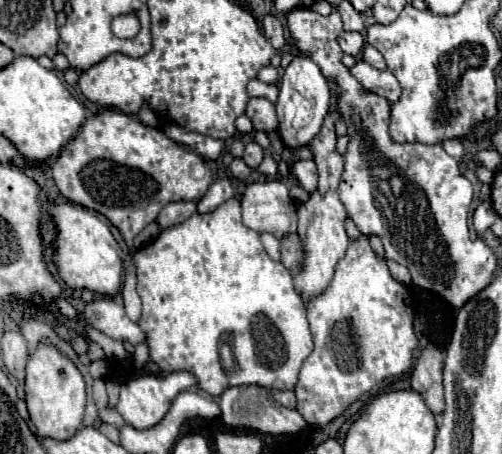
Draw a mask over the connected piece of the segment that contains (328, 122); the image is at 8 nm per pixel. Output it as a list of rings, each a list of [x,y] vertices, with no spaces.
[[[337,111],[329,113],[325,117],[321,133],[309,143],[309,149],[315,155],[315,163],[319,169],[319,187],[315,193],[311,193],[309,201],[297,209],[297,213],[299,213],[299,239],[303,243],[305,261],[301,263],[299,271],[293,275],[293,285],[299,293],[299,297],[303,299],[303,303],[321,295],[327,289],[327,285],[333,279],[333,269],[335,269],[337,261],[345,255],[347,245],[349,245],[349,237],[347,237],[347,231],[343,227],[347,213],[345,213],[345,207],[337,195],[337,185],[339,185],[339,177],[343,171],[343,157],[339,153],[335,153],[335,141],[337,141],[335,121],[337,119],[339,119]]]

